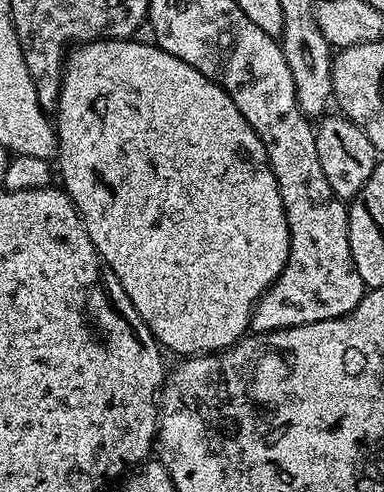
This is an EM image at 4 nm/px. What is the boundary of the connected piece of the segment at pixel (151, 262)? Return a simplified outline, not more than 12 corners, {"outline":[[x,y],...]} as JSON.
{"outline":[[70,48],[57,175],[160,348],[248,334],[291,238],[226,89]]}

